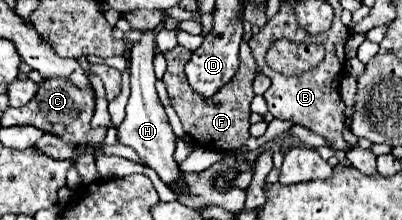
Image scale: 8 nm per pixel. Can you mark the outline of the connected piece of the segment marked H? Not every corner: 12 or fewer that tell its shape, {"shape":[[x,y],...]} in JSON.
{"shape":[[155,30],[133,44],[117,140],[179,182],[175,134],[155,92]]}

